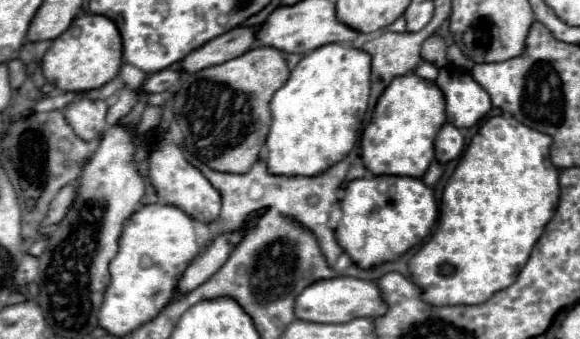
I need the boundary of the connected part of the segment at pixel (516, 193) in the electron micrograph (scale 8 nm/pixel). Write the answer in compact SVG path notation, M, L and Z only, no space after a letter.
M489 117L483 127L477 131L477 135L471 139L469 147L465 149L457 169L453 171L451 179L447 181L445 189L443 189L443 199L441 199L441 217L437 223L435 233L431 235L431 239L411 257L409 261L409 273L411 273L411 281L421 289L421 299L431 303L431 305L479 305L485 303L493 293L509 287L519 271L523 269L523 265L529 259L529 253L533 249L533 245L537 243L539 235L543 233L543 227L551 221L551 215L555 213L555 207L559 203L559 171L553 167L551 159L549 159L549 147L551 147L551 137L543 135L539 131L531 131L531 127L523 127L523 123L519 123L515 117Z

